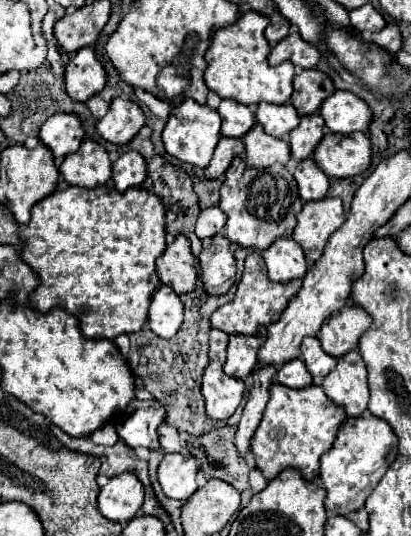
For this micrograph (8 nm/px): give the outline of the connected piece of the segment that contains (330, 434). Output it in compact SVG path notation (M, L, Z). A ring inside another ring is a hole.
M292 359L284 363L278 369L276 379L278 383L270 385L270 401L264 411L264 419L258 425L250 445L256 459L256 467L266 479L274 479L286 467L296 467L304 475L304 479L314 481L320 475L320 457L330 451L338 427L347 415L342 411L342 407L336 407L324 395L320 385L310 385L312 375L308 373L302 359Z

